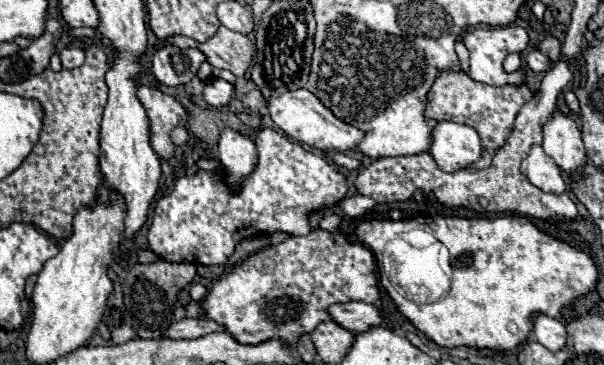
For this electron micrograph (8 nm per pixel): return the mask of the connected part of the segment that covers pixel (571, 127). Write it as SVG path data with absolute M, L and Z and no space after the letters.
M559 110L543 128L543 150L569 178L583 176L581 170L587 166L587 154L581 132L577 124Z

